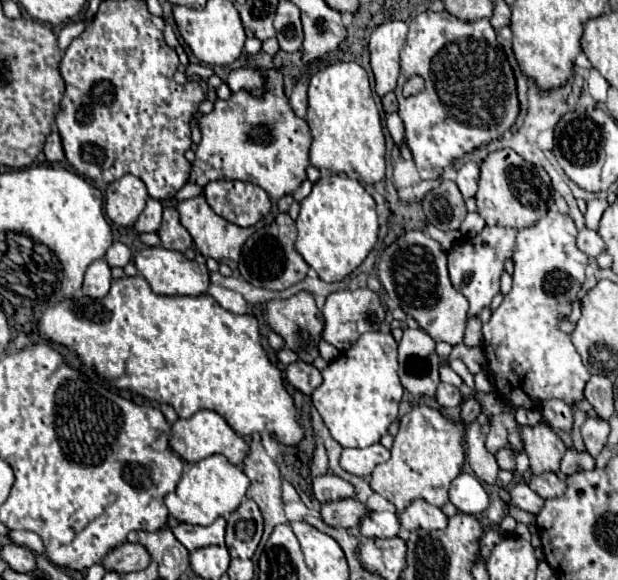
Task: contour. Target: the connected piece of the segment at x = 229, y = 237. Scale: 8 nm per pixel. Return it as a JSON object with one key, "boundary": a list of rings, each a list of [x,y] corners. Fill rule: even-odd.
{"boundary":[[[198,195],[198,197],[188,199],[188,201],[180,201],[180,203],[178,203],[178,213],[180,213],[182,225],[184,225],[184,227],[188,229],[188,233],[192,235],[196,249],[198,249],[204,257],[212,257],[212,259],[216,259],[218,263],[224,263],[224,265],[228,265],[228,267],[232,267],[232,269],[238,265],[242,245],[244,245],[246,239],[254,233],[254,227],[238,227],[238,225],[226,221],[224,217],[216,215],[216,213],[210,209],[210,205],[206,203],[206,197],[204,197],[204,195]]]}

